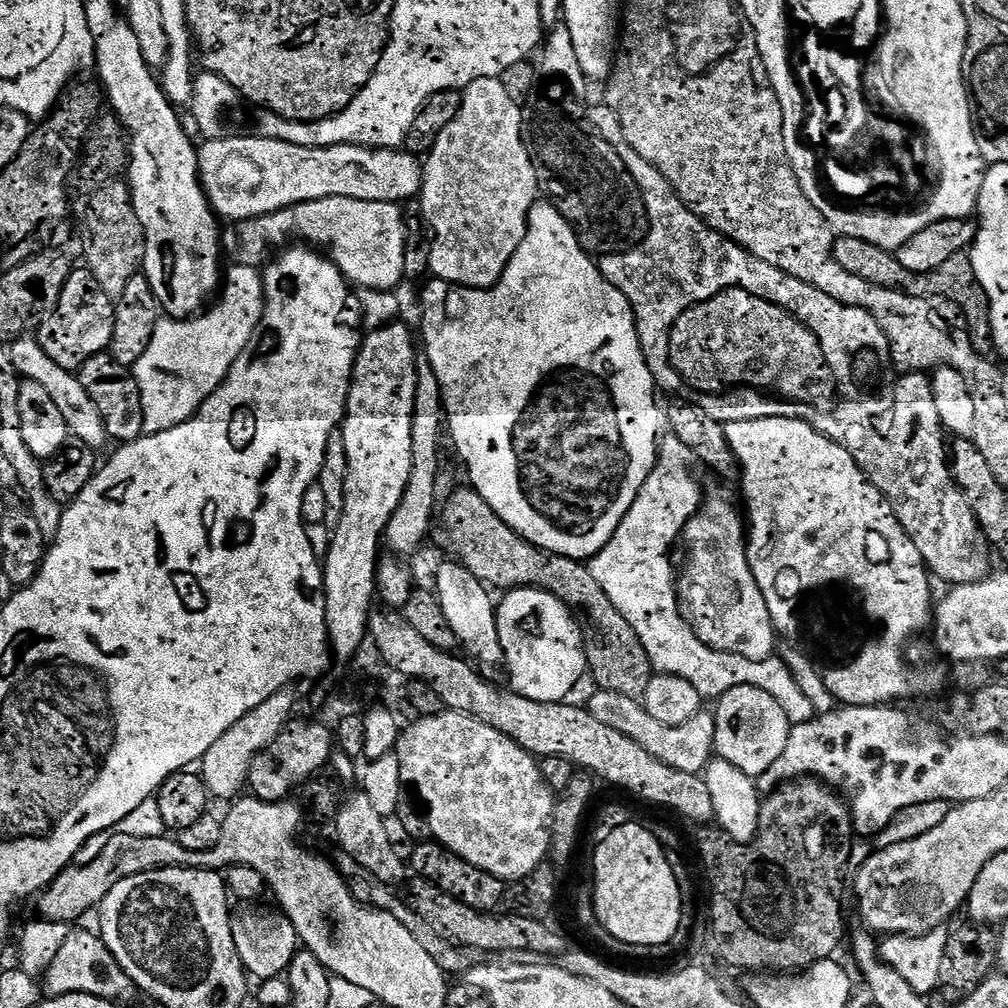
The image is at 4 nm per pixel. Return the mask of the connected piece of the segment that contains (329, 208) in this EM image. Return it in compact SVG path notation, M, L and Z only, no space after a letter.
M322 198L271 212L269 216L239 221L235 228L235 259L254 269L259 269L269 259L268 244L280 250L291 241L288 240L291 236L301 236L305 245L320 250L328 247L327 255L340 268L349 285L360 284L361 289L391 292L399 289L400 280L405 279L408 231L404 225L404 208L400 204L362 202L358 198Z

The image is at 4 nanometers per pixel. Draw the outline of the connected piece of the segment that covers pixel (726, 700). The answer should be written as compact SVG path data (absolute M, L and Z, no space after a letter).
M734 686L715 701L716 746L719 759L738 766L746 775L758 778L786 750L790 721L778 702L766 690L754 686Z

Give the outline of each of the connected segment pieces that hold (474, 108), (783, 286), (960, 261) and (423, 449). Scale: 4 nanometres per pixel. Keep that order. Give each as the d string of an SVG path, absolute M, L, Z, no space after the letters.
M482 78L468 85L467 88L463 89L463 93L464 101L462 102L462 110L458 110L458 118L454 118L454 122L450 122L450 126L446 126L446 130L442 130L442 134L438 134L438 142L434 142L432 151L427 153L426 159L423 161L424 181L420 187L418 203L424 221L428 224L428 230L432 234L429 273L435 279L445 280L446 283L453 286L462 288L491 288L493 284L496 284L502 278L510 258L514 258L518 246L522 246L522 238L526 238L528 215L533 204L538 199L536 171L532 165L528 147L524 144L524 135L522 135L522 108L515 105L513 99L506 94L506 89L502 82L499 79Z
M600 102L593 108L589 107L587 113L588 120L596 127L598 135L606 138L610 146L614 146L626 170L630 170L634 182L638 182L638 190L646 206L648 233L644 242L632 252L599 257L598 267L606 282L610 282L610 286L617 288L626 298L626 302L630 302L636 319L638 342L652 379L658 382L661 389L670 387L674 382L677 383L676 371L668 361L668 347L674 322L687 308L693 308L695 304L714 298L727 288L741 288L786 309L797 320L804 321L815 336L819 336L830 370L836 377L836 386L842 399L831 409L832 421L829 422L828 428L826 427L827 435L837 440L852 455L854 462L858 462L858 466L866 474L866 478L888 499L898 522L904 527L914 546L918 546L924 559L924 567L937 581L945 580L948 586L977 584L980 580L988 579L993 571L994 552L988 543L988 537L980 528L980 523L976 521L975 514L964 503L964 493L956 487L952 477L950 452L946 447L946 440L944 444L946 429L938 416L938 406L934 404L931 379L919 372L909 372L903 375L900 378L902 380L898 381L892 389L880 389L884 384L884 362L886 364L889 361L890 353L886 347L884 331L869 312L854 306L846 306L842 302L834 302L830 294L822 294L822 290L770 266L770 262L762 262L754 258L745 248L741 248L733 240L728 240L720 232L708 227L680 201L668 179L654 165L646 162L646 158L642 158L638 150L634 150L624 141L622 122L618 122L618 114L610 110L607 102Z
M840 236L834 244L834 255L837 262L846 266L846 270L850 270L850 274L858 274L858 278L866 278L866 282L874 282L874 286L882 286L886 290L894 290L907 296L940 296L944 300L954 302L962 309L967 319L974 350L986 354L995 349L988 299L978 282L978 274L974 274L971 255L961 254L950 258L950 262L938 266L938 270L926 274L906 270L906 266L902 266L902 262L898 262L889 249L879 248L860 238Z
M427 358L416 362L416 397L414 398L414 418L412 419L412 469L410 482L406 486L406 494L402 494L402 502L398 502L398 510L388 523L386 544L393 553L416 552L420 543L428 536L432 528L432 511L437 511L436 483L440 480L440 435L446 432L444 415L444 399L438 386L438 378Z

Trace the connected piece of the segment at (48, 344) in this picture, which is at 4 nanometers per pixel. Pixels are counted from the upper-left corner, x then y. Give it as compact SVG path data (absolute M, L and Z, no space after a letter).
M77 267L70 274L58 306L48 315L47 320L39 325L38 339L42 350L50 354L50 359L58 362L67 372L76 372L86 361L95 356L107 353L112 347L114 338L114 318L116 306L113 297L98 286L98 278L89 272L87 267Z

